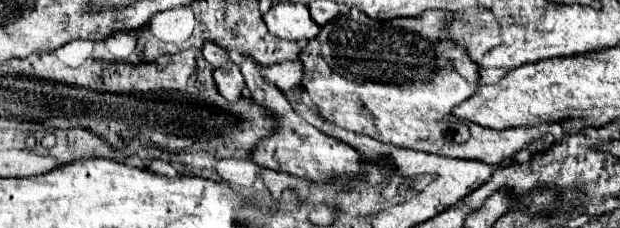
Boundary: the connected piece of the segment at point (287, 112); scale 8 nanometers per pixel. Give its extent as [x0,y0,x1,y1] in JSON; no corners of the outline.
[240,55,360,183]

